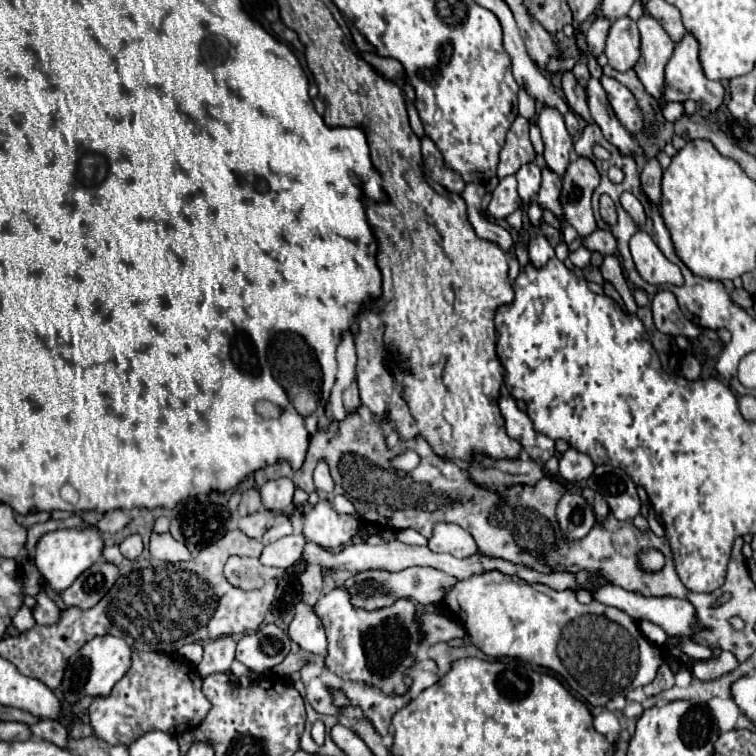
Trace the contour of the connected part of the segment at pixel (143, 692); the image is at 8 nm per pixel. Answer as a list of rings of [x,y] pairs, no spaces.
[[[132,652],[132,666],[126,676],[116,682],[110,696],[92,700],[88,708],[94,736],[110,746],[130,746],[136,738],[152,730],[180,736],[196,728],[208,710],[210,702],[202,694],[202,680],[196,666],[184,658],[160,652]]]

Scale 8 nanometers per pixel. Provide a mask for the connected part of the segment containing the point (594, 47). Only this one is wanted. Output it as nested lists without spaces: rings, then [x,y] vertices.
[[[594,20],[586,30],[586,48],[588,48],[588,54],[592,54],[594,58],[598,58],[604,52],[608,24],[610,20]]]

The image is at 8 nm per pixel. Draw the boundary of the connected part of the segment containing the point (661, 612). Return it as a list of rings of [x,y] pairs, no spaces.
[[[612,584],[600,586],[596,592],[592,592],[592,596],[594,596],[596,600],[600,600],[602,604],[616,606],[616,608],[628,612],[634,620],[650,620],[650,622],[658,624],[668,636],[688,638],[692,632],[698,630],[696,616],[694,616],[694,608],[692,608],[692,604],[688,604],[688,600],[670,598],[670,596],[664,596],[664,598],[646,598],[646,596],[640,596],[638,592],[628,592],[628,590],[624,590],[624,588],[612,586]]]

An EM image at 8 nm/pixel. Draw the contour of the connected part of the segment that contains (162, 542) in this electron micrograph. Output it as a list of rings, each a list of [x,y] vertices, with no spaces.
[[[152,534],[150,538],[150,554],[164,562],[190,562],[190,550],[172,538],[172,534]]]

